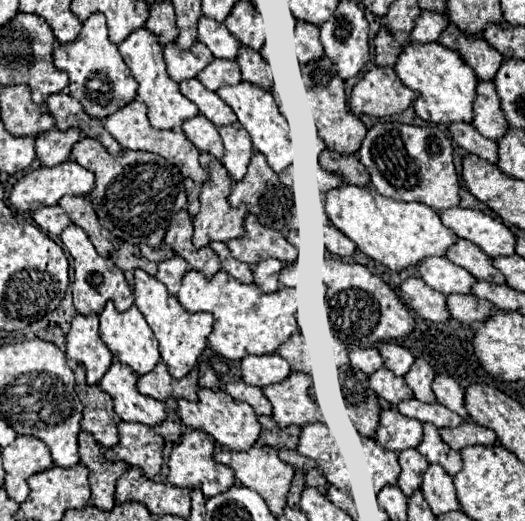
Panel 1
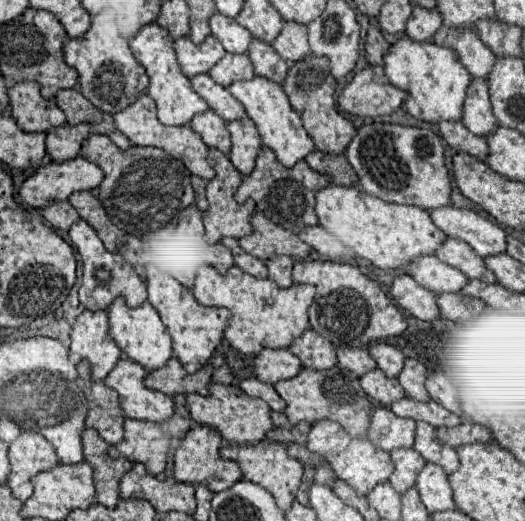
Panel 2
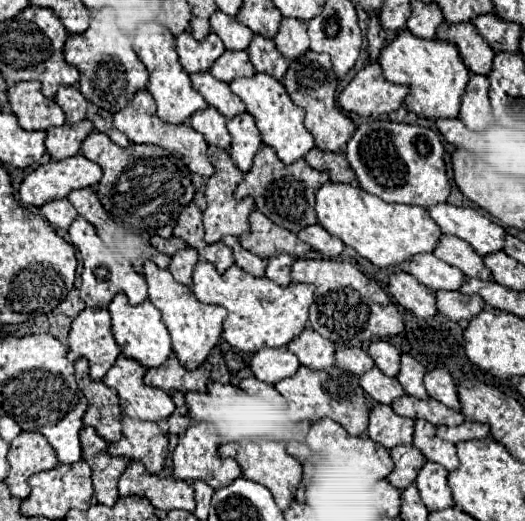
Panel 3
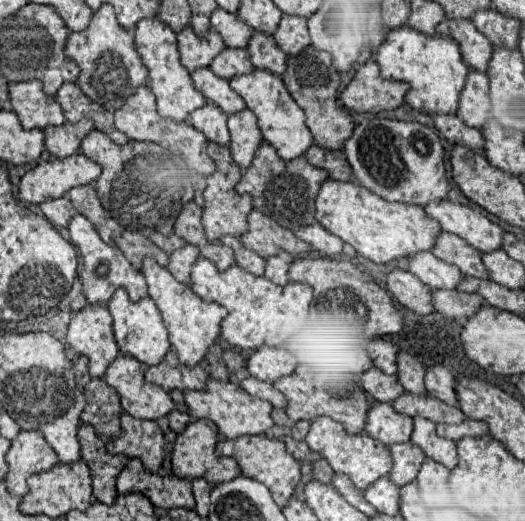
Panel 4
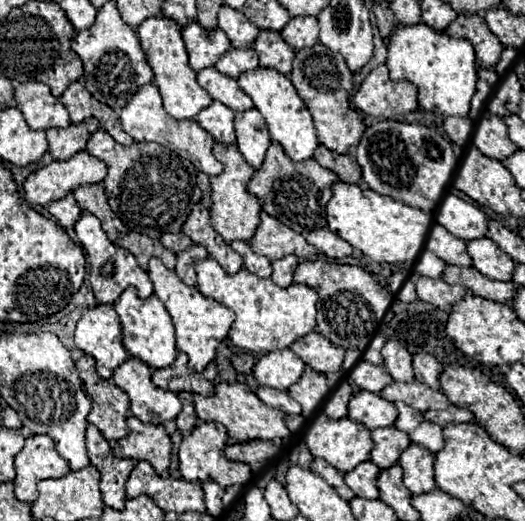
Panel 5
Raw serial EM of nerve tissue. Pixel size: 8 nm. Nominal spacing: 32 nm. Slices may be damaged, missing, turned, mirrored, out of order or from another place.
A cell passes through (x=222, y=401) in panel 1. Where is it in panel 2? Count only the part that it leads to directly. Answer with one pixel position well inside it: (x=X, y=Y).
(x=238, y=418)

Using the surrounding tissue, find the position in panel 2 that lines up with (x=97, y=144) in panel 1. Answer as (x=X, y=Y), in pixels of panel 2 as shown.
(x=107, y=142)

